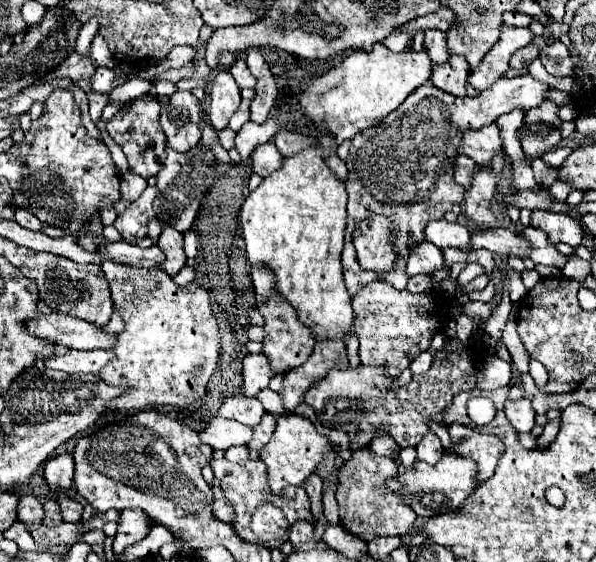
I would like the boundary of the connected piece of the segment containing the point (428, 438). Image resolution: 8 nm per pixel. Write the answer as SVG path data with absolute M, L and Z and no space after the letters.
M429 431L429 433L421 439L421 443L417 445L417 459L433 465L433 463L437 463L437 461L441 459L441 455L443 455L441 441L439 441L439 437L437 437L433 431Z

